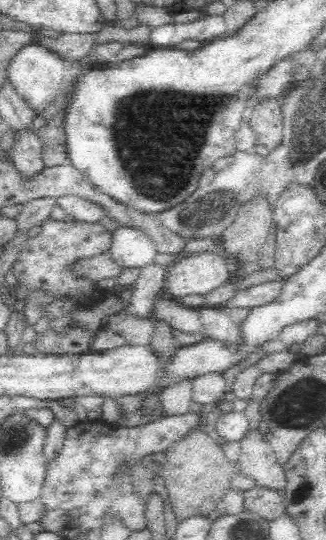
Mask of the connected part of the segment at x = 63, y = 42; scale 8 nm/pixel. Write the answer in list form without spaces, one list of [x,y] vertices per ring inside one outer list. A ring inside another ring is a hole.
[[[62,32],[59,37],[39,37],[35,43],[49,50],[59,58],[79,60],[94,50],[93,34]]]

